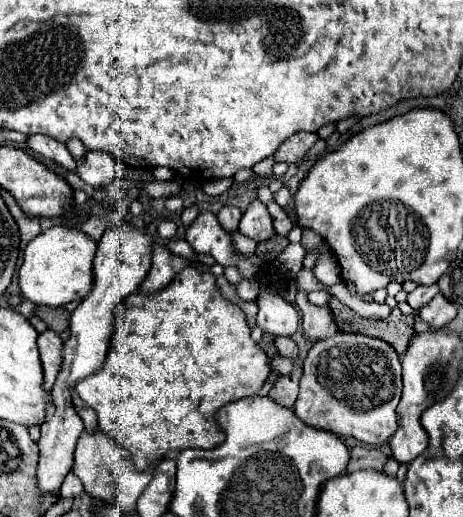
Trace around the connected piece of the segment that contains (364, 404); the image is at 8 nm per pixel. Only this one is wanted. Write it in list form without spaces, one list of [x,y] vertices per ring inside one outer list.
[[[341,333],[317,341],[311,349],[307,359],[303,361],[303,377],[299,383],[299,397],[295,401],[295,415],[317,429],[335,433],[339,437],[353,437],[367,445],[381,445],[397,431],[397,403],[401,397],[401,363],[397,351],[383,343],[383,339],[355,335],[355,333]]]

